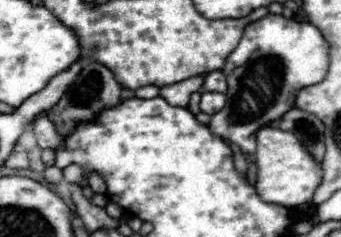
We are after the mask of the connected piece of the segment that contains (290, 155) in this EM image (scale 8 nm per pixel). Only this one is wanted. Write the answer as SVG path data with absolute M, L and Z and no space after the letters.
M264 126L256 134L256 166L258 166L258 180L256 192L264 202L280 204L286 208L296 208L300 204L312 202L312 194L322 180L320 164L308 154L308 150L298 142L292 132L284 132L274 126Z

